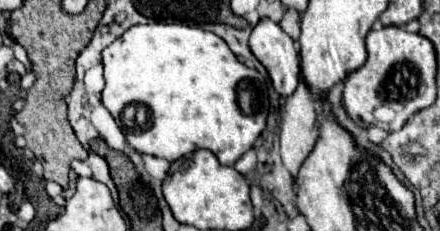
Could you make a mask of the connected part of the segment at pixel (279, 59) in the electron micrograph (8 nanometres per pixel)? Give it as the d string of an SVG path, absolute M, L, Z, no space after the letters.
M262 18L250 34L250 50L268 70L274 90L290 96L298 86L300 56L294 40L272 20Z

